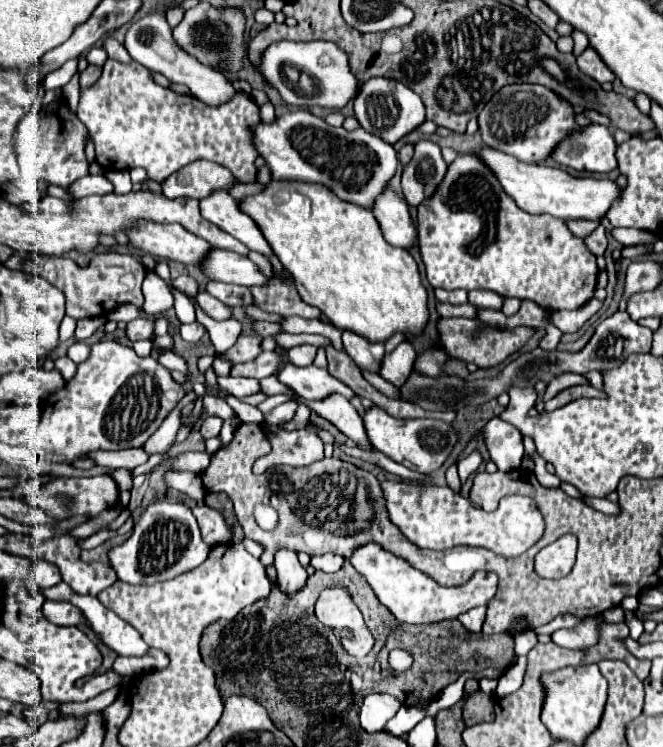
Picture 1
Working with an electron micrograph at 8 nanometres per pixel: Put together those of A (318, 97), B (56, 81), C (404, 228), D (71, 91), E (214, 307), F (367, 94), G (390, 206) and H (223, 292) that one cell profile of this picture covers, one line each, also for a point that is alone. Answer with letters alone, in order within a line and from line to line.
A
B
C G
D
E
F
H

